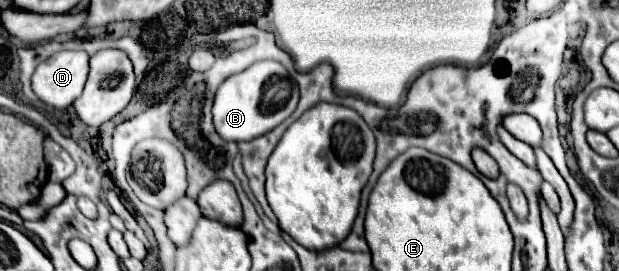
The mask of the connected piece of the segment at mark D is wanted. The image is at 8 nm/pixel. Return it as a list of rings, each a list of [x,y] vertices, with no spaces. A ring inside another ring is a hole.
[[[63,50],[53,56],[49,56],[45,62],[41,62],[33,74],[33,92],[49,106],[53,108],[67,108],[67,102],[73,104],[75,98],[81,96],[85,80],[89,72],[89,54],[87,52],[75,52],[75,50]]]

